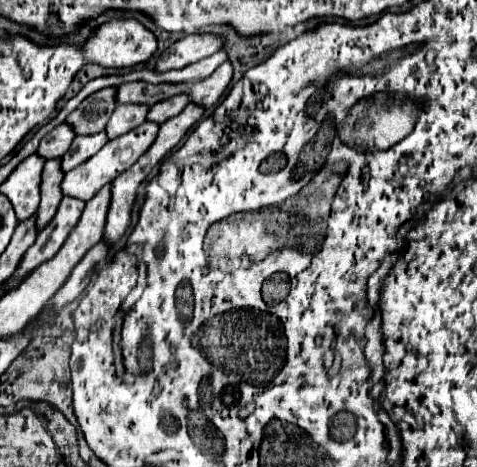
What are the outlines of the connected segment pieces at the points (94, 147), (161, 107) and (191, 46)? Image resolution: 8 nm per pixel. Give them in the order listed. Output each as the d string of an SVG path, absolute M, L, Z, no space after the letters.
M98 133L98 135L84 135L84 137L76 137L70 145L70 149L66 151L66 155L62 157L62 173L78 167L80 163L88 161L92 155L96 155L102 145L106 145L106 133Z
M176 95L176 97L164 99L162 103L156 103L156 107L152 107L148 111L148 117L146 119L160 125L160 123L168 121L170 117L178 115L186 105L188 105L188 95Z
M186 35L180 41L172 43L154 65L154 71L170 71L170 69L182 69L186 65L192 65L204 57L210 57L212 53L220 51L222 39L214 35Z

